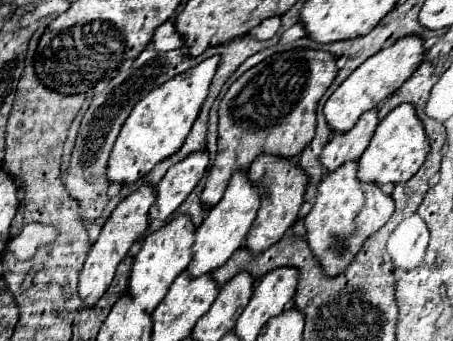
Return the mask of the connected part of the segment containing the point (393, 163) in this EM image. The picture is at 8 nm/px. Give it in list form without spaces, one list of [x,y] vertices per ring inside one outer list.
[[[410,104],[396,106],[384,120],[380,120],[374,138],[370,140],[366,152],[362,154],[358,178],[364,182],[376,182],[378,186],[388,182],[392,184],[406,182],[420,170],[428,154],[430,154],[430,142],[424,124],[416,114],[416,108]]]

